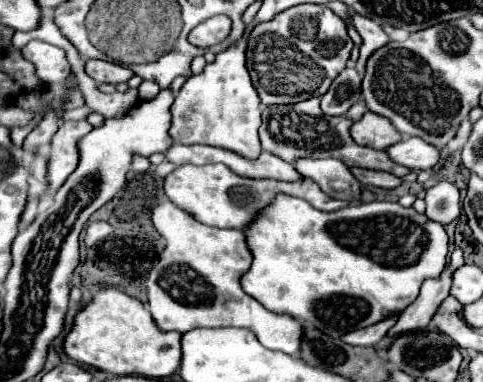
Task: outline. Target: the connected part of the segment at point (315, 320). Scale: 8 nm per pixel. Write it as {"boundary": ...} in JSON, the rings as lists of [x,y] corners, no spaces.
{"boundary":[[[282,194],[270,208],[258,214],[258,220],[246,230],[246,238],[254,260],[250,272],[242,276],[244,292],[270,312],[288,314],[338,338],[350,330],[366,328],[400,314],[416,300],[426,278],[440,276],[448,254],[448,236],[442,224],[430,220],[426,214],[418,214],[414,208],[398,206],[398,202],[352,204],[338,212],[322,212],[302,198]]]}

